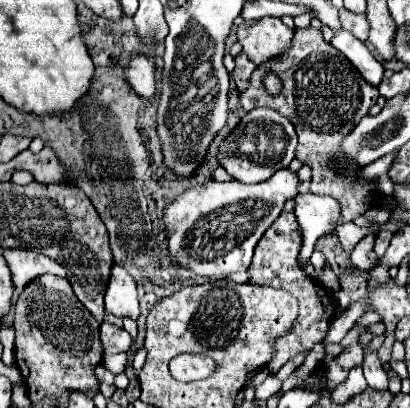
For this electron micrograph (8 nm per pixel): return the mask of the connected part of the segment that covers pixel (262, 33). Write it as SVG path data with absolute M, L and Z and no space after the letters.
M261 18L241 24L237 34L245 54L249 54L255 66L261 66L287 54L295 32L287 28L281 18Z

